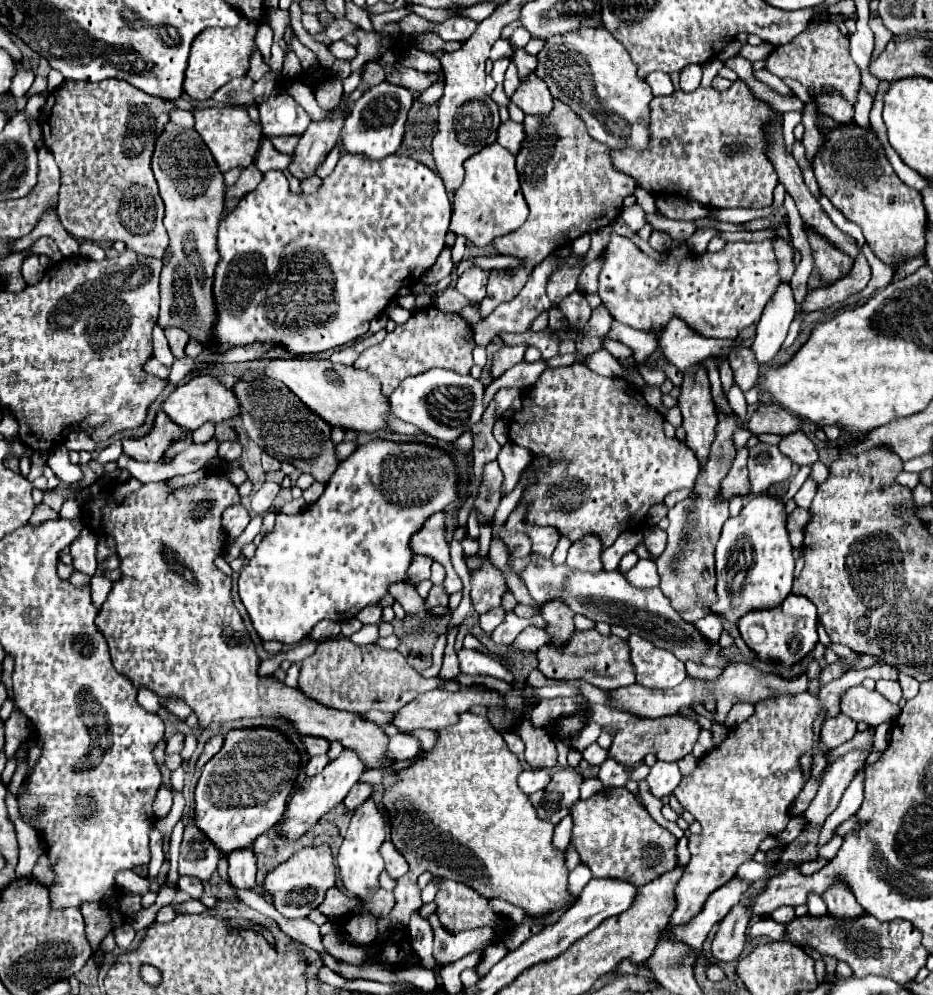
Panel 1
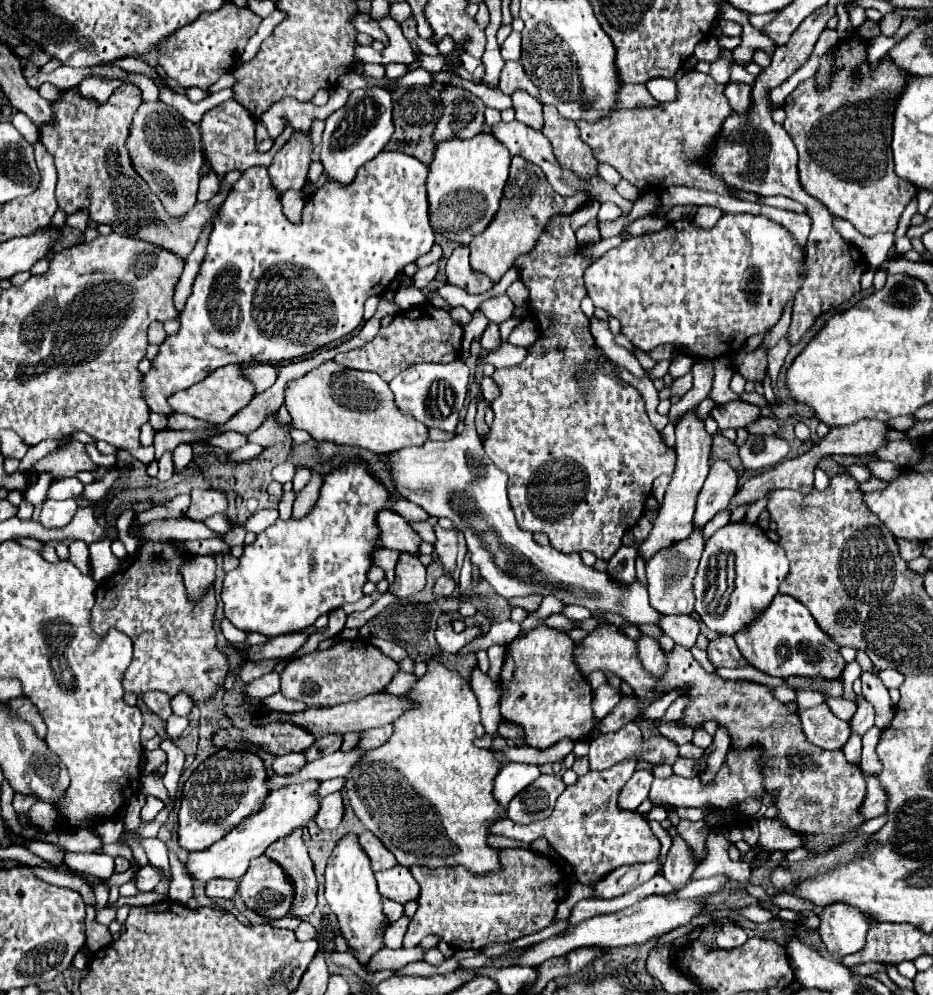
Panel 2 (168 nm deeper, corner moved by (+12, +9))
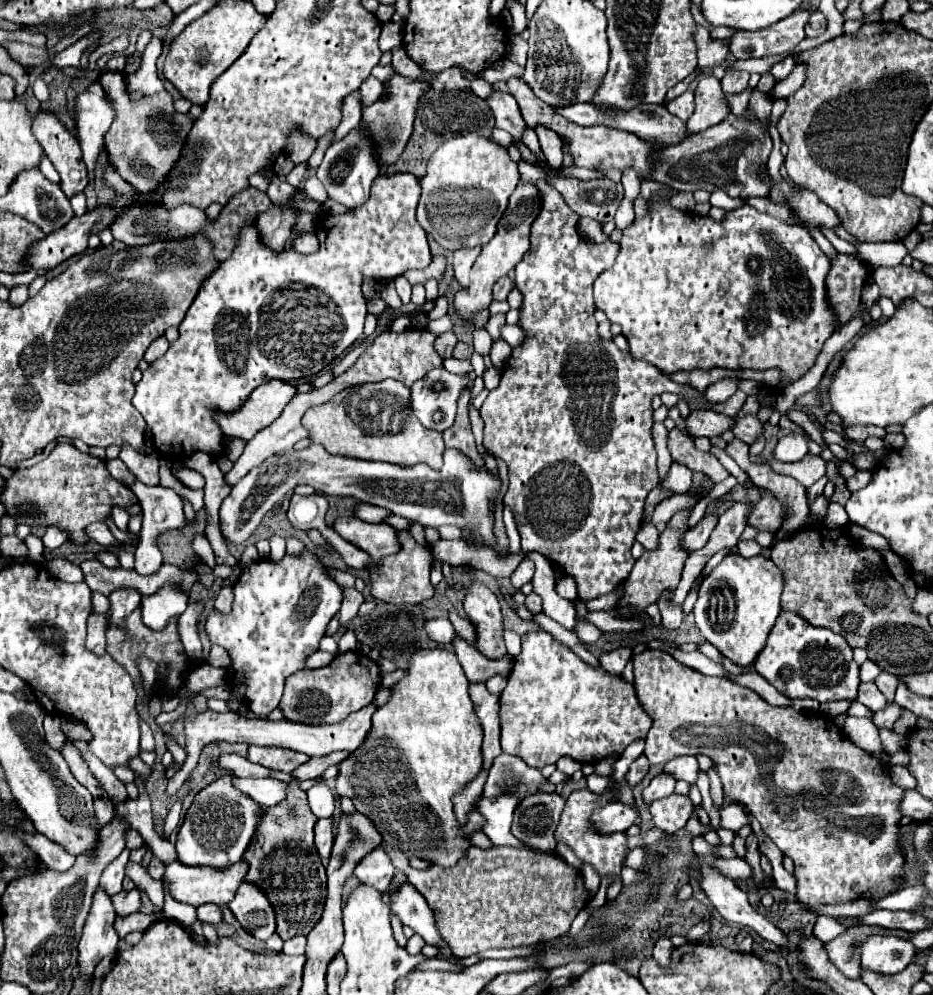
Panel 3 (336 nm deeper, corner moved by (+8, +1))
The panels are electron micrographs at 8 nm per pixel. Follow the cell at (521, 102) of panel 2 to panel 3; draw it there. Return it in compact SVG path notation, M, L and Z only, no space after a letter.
M540 127L536 135L546 155L546 163L554 169L560 169L562 167L562 141L558 139L558 135L554 135L554 131L546 131L546 127Z

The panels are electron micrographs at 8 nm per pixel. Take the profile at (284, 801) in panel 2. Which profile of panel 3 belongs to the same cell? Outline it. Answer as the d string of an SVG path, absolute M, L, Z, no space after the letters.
M172 861L166 865L162 883L172 895L172 899L180 903L188 903L192 907L200 907L204 903L216 903L216 905L228 905L230 899L234 899L234 891L240 887L242 879L246 875L246 863L240 861L234 867L228 867L226 871L210 871L210 867L182 867L178 861Z

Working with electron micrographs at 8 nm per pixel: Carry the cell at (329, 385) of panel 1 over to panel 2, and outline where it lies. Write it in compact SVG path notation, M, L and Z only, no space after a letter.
M334 361L318 365L304 377L286 385L284 405L296 429L308 431L316 441L334 441L344 445L366 447L376 453L390 453L410 445L422 445L428 429L410 415L394 407L388 383L370 371L356 371Z

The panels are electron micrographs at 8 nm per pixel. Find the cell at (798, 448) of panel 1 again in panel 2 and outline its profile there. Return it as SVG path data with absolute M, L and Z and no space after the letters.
M762 417L762 419L758 419L758 423L752 423L748 427L748 431L758 433L758 435L778 435L780 423L774 417Z

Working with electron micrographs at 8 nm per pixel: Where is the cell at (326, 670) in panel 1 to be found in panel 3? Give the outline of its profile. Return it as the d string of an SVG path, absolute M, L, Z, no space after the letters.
M342 653L322 669L302 669L286 679L286 691L280 701L280 709L284 719L296 723L340 723L350 713L360 711L362 707L374 701L374 695L380 687L380 669L374 661L370 661L364 653Z

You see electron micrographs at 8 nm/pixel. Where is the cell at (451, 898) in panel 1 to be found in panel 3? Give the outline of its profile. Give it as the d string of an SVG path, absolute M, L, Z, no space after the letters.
M382 843L382 849L390 855L394 867L406 871L408 881L428 901L430 909L434 911L438 929L456 957L470 957L488 949L514 948L556 939L568 933L578 911L584 909L592 899L592 893L584 887L582 873L576 867L568 865L558 855L534 853L516 847L492 847L492 849L470 847L470 851L466 851L466 855L452 867L434 865L426 871L418 871L410 869L408 857L398 847Z

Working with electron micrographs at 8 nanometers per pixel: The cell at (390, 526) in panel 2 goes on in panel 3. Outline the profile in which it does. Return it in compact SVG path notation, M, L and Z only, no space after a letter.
M338 517L332 529L348 543L366 551L372 559L384 559L400 551L396 529L386 523L364 523L356 517Z

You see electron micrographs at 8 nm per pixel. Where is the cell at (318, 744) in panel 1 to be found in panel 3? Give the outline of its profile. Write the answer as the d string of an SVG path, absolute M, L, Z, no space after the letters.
M250 745L248 747L248 761L258 763L258 765L262 765L266 769L274 769L274 771L292 773L296 767L300 767L308 759L310 759L308 755L294 753L294 751L286 751L286 749L256 747L256 745Z

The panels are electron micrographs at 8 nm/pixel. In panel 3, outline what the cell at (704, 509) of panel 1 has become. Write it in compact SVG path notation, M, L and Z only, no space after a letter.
M664 593L658 601L658 609L662 613L662 625L666 629L678 629L680 623L684 621L684 615L682 615L682 609L680 607L674 607L668 599L672 597L672 593Z

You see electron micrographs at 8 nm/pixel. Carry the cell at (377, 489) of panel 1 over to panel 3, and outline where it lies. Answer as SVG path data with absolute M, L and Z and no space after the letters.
M304 551L298 557L286 555L282 561L258 559L248 565L234 583L232 611L210 611L204 625L208 639L228 651L232 661L230 677L246 685L244 699L254 715L268 717L278 707L286 677L304 669L306 659L318 651L318 643L340 603L342 587L326 575L310 551Z

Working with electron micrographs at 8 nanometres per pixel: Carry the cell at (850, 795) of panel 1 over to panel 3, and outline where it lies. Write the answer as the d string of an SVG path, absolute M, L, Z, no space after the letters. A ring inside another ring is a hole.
M868 659L860 667L860 680L861 682L874 682L874 679L880 675L880 667ZM878 671L878 673L876 673Z

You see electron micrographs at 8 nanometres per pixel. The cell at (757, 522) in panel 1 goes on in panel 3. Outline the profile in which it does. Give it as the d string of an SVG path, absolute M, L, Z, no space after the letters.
M740 555L724 557L722 563L704 579L692 611L702 637L736 665L754 665L758 653L766 647L768 633L780 613L782 583L782 573L778 573L778 567L774 567L770 559L760 555L752 559Z

